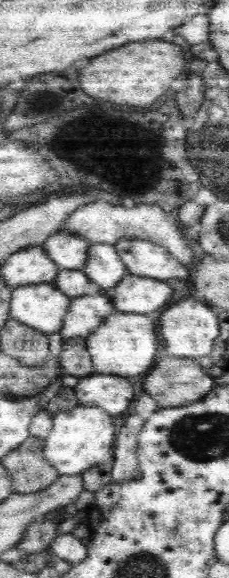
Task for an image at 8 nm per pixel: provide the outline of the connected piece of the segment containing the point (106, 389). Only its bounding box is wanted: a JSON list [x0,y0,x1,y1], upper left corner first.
[74,373,135,415]

